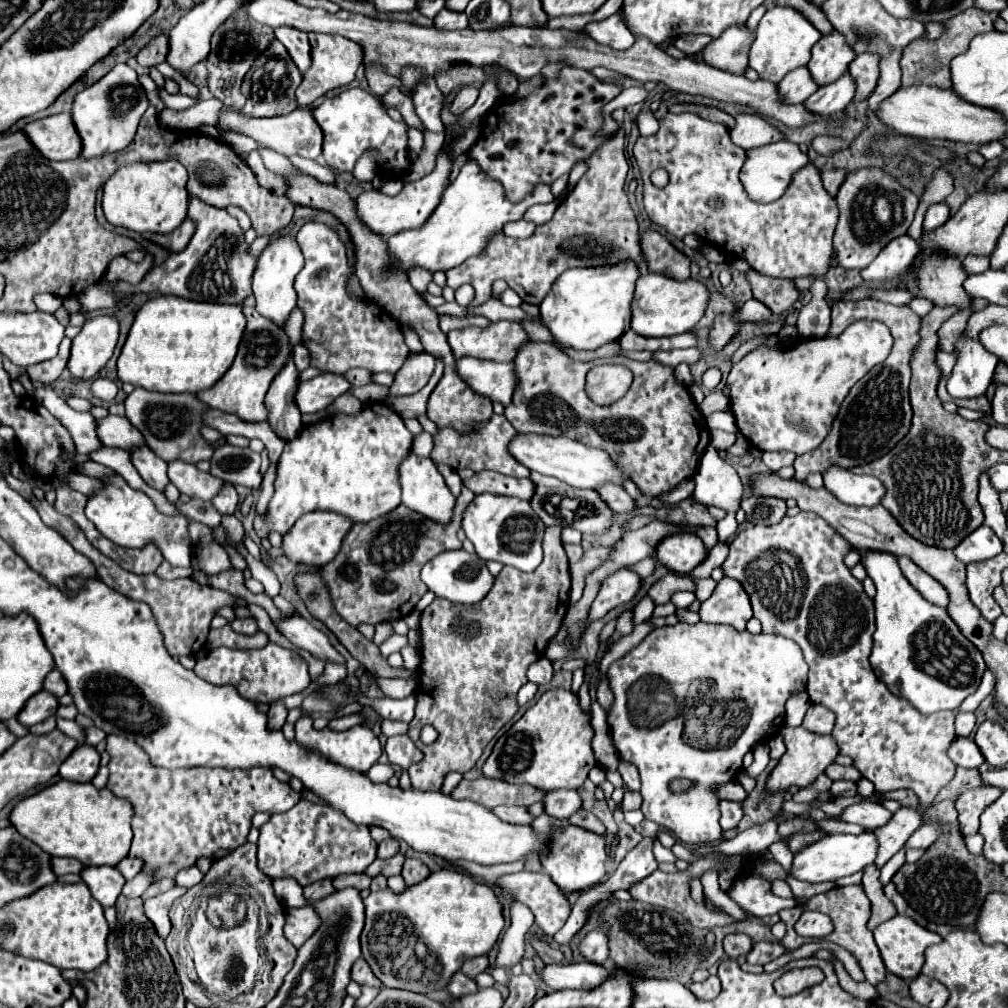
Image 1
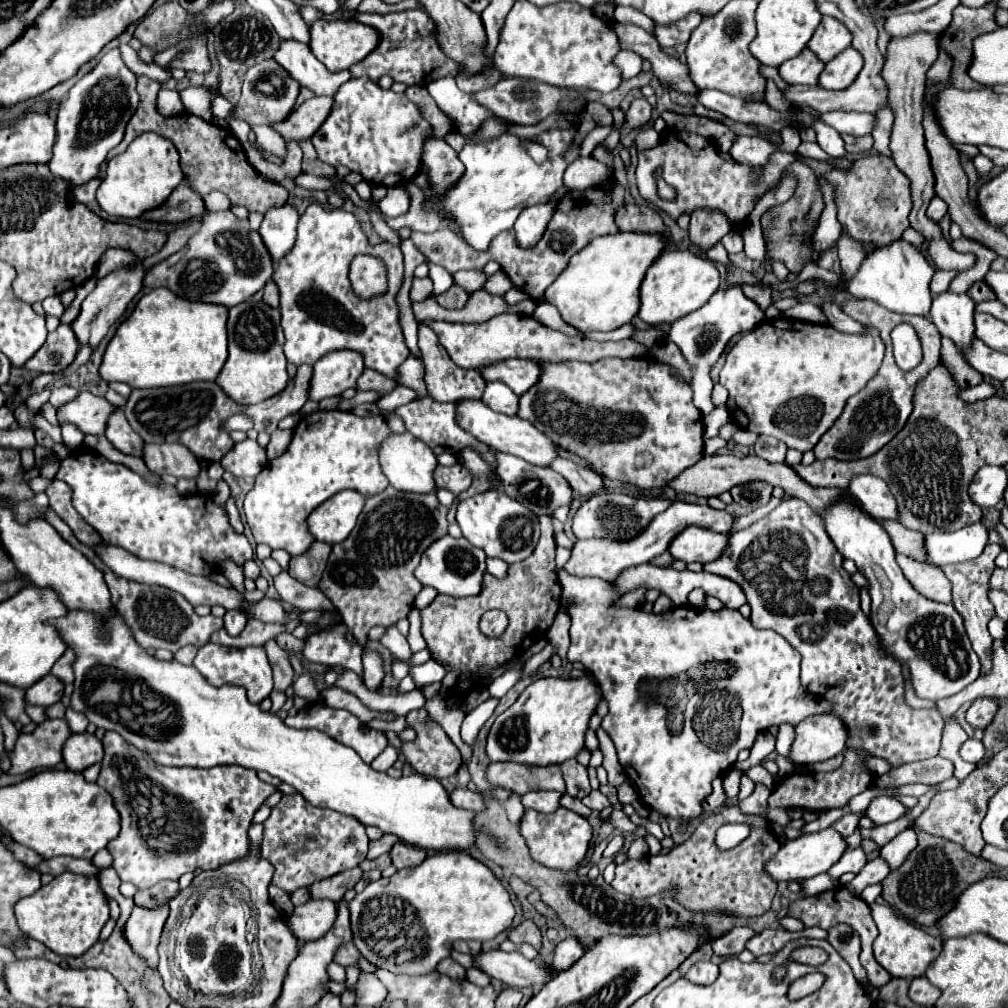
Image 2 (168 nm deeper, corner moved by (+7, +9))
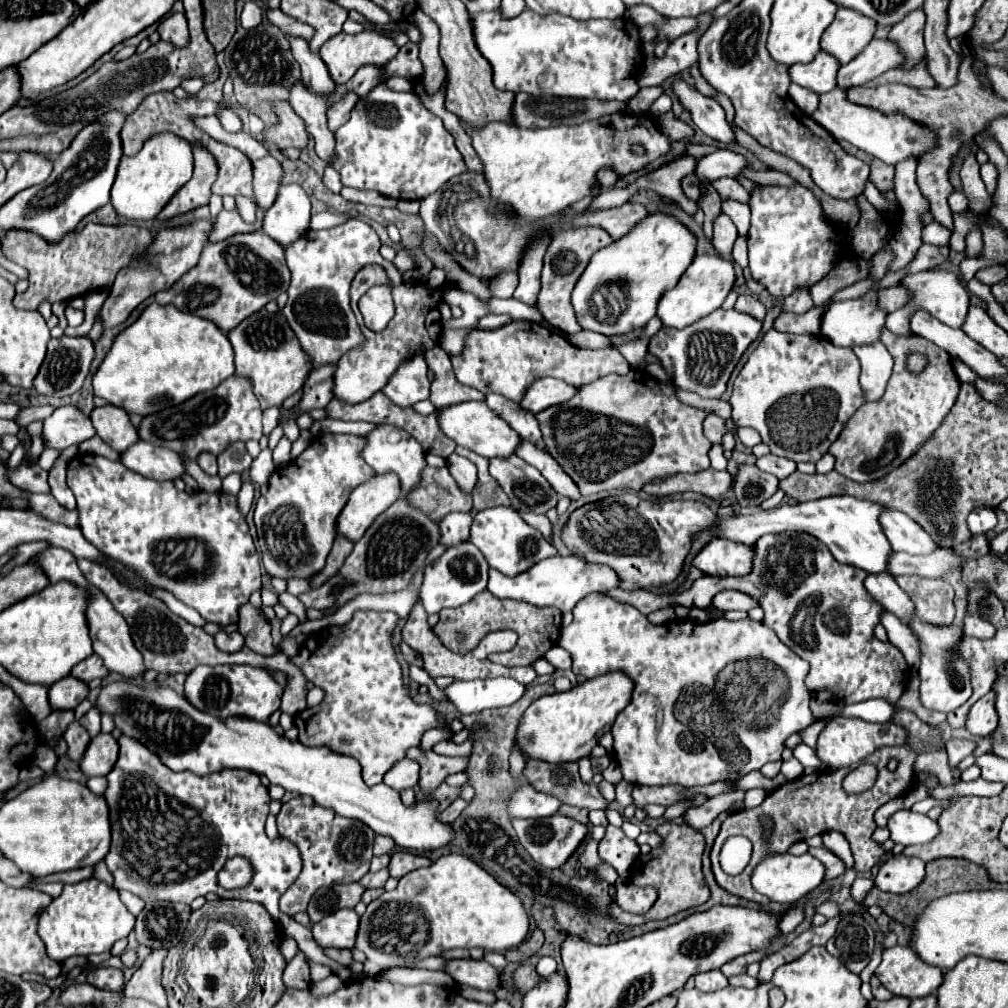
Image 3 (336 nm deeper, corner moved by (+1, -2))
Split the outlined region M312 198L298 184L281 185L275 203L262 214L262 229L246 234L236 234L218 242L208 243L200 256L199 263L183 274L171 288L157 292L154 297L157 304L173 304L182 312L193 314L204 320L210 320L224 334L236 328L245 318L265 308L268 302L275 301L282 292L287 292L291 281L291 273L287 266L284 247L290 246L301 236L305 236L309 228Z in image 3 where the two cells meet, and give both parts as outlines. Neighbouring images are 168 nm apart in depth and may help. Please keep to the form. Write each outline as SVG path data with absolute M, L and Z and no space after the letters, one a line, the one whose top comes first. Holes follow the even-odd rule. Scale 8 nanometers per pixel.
M298 184L281 185L275 203L262 214L265 234L284 247L290 246L309 228L312 198Z
M263 229L246 234L236 234L218 242L208 243L200 256L199 263L183 274L171 288L157 292L154 297L157 304L173 304L182 312L193 314L204 320L210 320L224 334L236 328L245 318L265 308L268 302L275 301L282 292L287 292L291 273L287 266L284 246L265 234Z

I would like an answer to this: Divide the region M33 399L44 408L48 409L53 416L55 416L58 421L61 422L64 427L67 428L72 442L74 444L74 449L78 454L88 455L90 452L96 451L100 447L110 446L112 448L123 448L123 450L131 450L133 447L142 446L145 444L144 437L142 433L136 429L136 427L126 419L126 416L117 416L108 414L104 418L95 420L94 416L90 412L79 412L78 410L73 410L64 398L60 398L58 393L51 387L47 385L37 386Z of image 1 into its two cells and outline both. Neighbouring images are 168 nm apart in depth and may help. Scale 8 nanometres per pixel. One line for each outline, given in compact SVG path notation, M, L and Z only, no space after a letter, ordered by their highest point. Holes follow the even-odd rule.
M47 385L37 386L33 399L48 409L67 428L78 454L86 456L102 447L96 435L96 420L90 412L73 410L64 398L60 398L58 393Z
M108 414L96 420L96 435L103 446L131 450L145 444L142 433L126 419L126 416Z

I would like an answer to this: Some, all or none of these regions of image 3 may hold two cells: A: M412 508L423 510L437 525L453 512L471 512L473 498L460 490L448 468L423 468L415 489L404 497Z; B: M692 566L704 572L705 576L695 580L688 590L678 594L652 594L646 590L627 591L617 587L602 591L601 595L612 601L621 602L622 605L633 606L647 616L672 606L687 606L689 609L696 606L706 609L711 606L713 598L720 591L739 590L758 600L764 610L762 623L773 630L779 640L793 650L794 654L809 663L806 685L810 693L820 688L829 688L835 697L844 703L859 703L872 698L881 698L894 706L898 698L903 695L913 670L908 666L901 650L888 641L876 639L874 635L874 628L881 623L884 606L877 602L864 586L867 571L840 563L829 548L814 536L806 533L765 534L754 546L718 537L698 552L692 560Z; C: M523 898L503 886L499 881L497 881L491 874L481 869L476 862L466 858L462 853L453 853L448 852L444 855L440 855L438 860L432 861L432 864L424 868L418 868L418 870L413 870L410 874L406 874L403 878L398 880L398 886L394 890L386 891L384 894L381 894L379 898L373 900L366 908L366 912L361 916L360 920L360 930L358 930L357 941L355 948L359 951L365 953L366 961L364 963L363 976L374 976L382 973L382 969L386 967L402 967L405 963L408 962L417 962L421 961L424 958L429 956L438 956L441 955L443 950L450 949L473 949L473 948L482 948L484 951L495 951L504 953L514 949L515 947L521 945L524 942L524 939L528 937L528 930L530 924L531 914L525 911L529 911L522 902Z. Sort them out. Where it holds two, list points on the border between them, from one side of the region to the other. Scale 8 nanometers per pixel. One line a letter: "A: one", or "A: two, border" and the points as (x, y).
A: one
B: two, border (754, 546), (752, 567), (745, 575), (724, 577), (705, 575)
C: one

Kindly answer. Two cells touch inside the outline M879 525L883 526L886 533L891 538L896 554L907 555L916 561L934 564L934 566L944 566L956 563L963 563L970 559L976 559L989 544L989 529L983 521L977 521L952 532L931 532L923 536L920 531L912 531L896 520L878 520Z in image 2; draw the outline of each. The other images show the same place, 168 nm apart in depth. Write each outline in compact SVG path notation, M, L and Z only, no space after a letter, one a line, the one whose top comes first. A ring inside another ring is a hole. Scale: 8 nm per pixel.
M878 520L886 533L891 538L896 554L907 555L916 561L928 563L928 555L925 548L925 536L920 531L912 531L896 520Z
M981 520L957 531L925 535L928 561L940 568L976 559L988 544L989 529Z

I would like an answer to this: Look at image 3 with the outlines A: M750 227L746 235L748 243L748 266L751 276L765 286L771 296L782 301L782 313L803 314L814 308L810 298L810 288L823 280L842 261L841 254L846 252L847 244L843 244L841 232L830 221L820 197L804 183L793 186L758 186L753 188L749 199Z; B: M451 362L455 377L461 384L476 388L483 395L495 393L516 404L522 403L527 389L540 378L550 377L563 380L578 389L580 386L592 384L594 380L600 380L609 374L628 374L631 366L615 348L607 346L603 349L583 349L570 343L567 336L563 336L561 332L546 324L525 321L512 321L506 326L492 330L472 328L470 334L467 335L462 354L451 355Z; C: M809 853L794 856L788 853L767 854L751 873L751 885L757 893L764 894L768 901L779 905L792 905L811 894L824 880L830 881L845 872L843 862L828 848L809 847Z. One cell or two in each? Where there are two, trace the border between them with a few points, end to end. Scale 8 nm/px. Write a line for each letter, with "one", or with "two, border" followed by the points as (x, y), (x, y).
A: two, border (808, 290), (806, 288), (797, 289), (780, 300)
B: one
C: two, border (809, 853), (816, 857), (824, 868), (824, 879)

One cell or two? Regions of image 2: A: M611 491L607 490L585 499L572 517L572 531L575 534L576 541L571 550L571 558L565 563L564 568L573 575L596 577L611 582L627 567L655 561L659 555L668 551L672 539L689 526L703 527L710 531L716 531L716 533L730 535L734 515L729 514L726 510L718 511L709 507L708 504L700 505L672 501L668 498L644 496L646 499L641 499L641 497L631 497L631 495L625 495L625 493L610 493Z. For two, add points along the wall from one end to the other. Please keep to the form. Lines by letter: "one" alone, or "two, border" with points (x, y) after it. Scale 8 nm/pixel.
A: two, border (672, 502), (659, 512), (641, 532), (630, 538), (618, 540), (590, 537), (576, 540)

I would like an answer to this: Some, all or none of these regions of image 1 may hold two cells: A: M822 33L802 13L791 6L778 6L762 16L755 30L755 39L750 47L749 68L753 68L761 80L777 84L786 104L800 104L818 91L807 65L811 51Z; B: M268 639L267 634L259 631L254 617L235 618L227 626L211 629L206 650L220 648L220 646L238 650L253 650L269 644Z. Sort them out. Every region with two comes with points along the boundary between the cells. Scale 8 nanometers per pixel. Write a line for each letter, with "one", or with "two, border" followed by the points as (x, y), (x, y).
A: two, border (806, 66), (802, 65), (794, 68), (778, 84)
B: two, border (229, 624), (236, 632), (246, 635), (259, 631)

